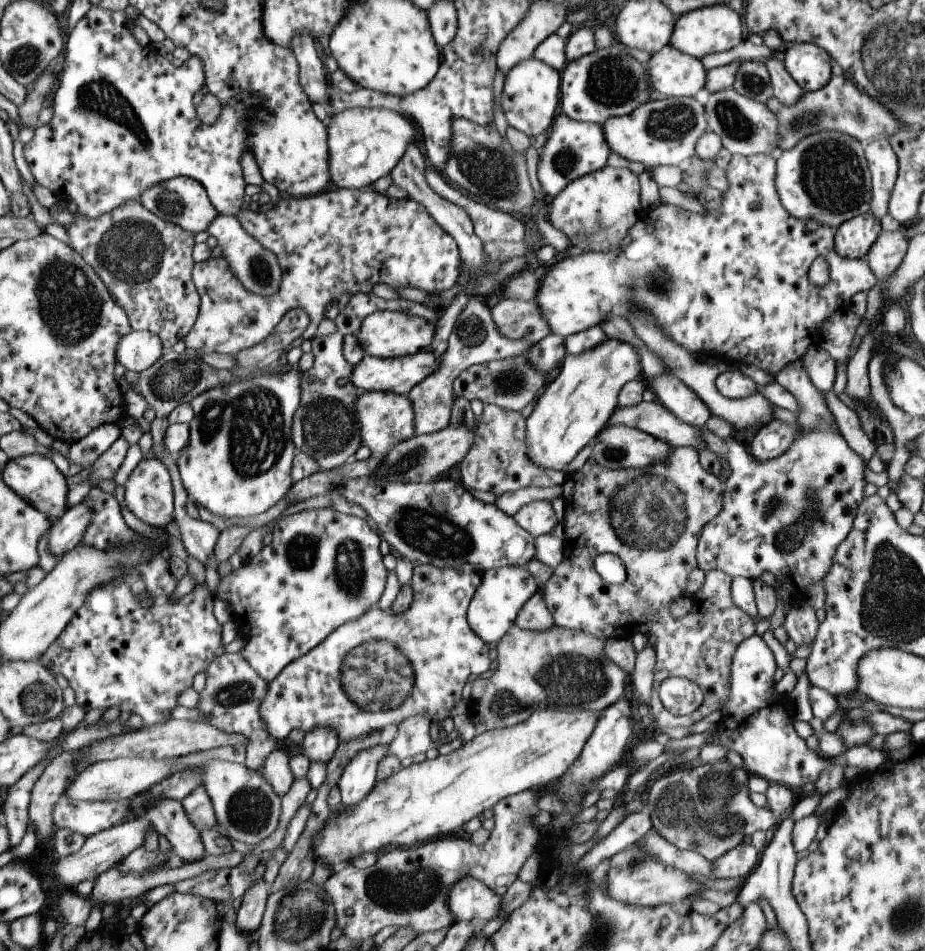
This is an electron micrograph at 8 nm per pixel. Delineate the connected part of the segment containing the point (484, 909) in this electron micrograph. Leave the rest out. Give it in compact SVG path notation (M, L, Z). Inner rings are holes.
M462 878L450 890L448 910L455 921L477 919L485 924L499 915L502 897L475 878Z

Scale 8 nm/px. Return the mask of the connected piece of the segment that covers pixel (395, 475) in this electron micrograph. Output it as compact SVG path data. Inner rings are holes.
M448 424L438 432L414 435L404 440L389 450L388 454L381 457L376 472L370 478L375 483L383 484L384 481L400 481L413 483L429 483L444 477L447 471L460 464L472 448L476 436L474 430L468 430L464 424Z

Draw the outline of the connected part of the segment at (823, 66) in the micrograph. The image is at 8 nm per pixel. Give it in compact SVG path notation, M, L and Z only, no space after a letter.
M796 43L780 56L788 74L805 92L825 87L832 78L831 56L818 44Z

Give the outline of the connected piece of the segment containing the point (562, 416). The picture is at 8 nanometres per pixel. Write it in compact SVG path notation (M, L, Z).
M606 338L604 344L582 354L567 354L549 377L535 400L532 414L526 419L528 460L544 470L563 472L574 456L608 424L617 408L622 386L641 378L642 374L638 352L630 344L614 338Z

